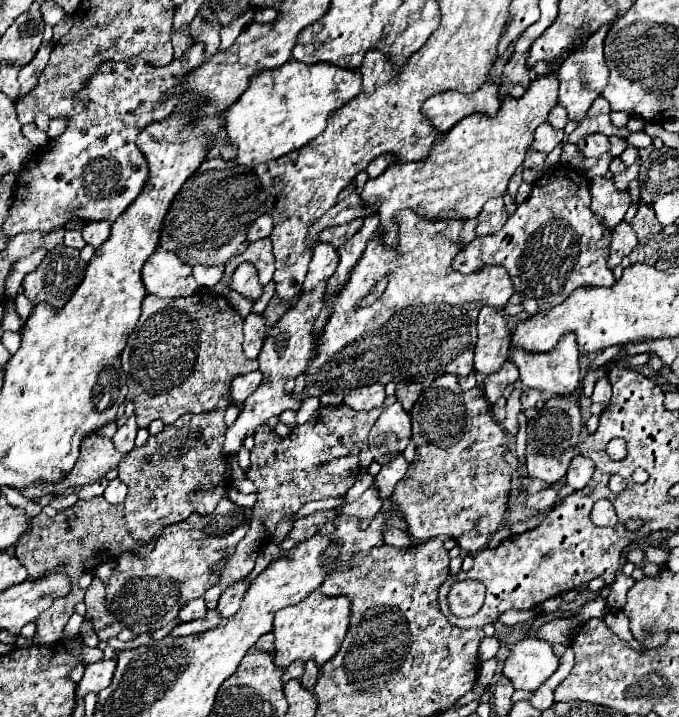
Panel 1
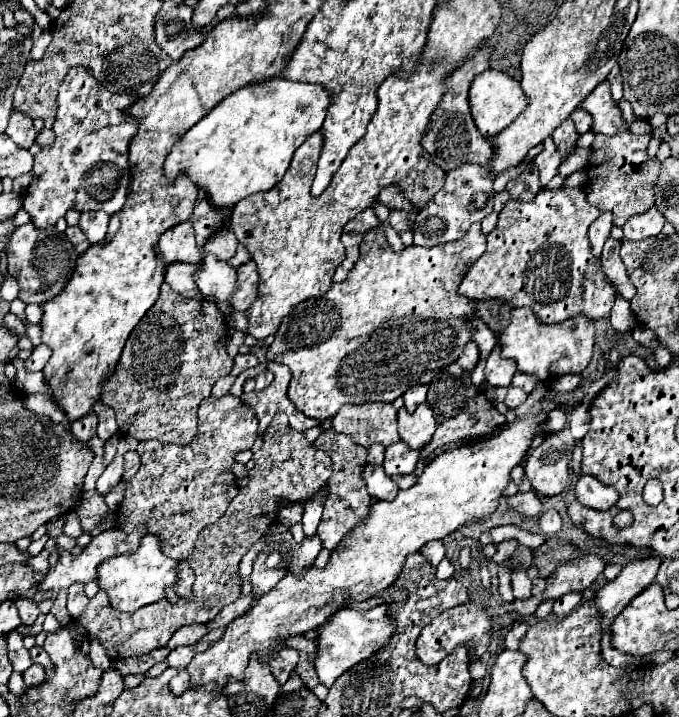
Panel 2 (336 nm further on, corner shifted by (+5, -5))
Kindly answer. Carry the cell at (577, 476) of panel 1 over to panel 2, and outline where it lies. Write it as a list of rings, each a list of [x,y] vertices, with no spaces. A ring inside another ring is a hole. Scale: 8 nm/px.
[[[586,474],[580,476],[574,492],[580,504],[594,508],[594,510],[610,510],[620,498],[620,492],[616,488],[606,486],[594,476],[586,476]]]

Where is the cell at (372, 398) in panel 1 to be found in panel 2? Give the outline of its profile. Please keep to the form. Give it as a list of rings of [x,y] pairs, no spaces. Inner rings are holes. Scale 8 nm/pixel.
[[[384,402],[350,404],[332,418],[332,426],[338,434],[350,436],[356,444],[364,448],[370,448],[374,442],[390,446],[400,440],[396,414],[398,410],[392,404]]]

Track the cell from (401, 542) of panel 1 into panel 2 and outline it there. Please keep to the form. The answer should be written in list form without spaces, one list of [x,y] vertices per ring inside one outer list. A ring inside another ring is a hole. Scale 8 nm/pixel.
[[[434,540],[434,542],[428,542],[420,554],[432,564],[432,566],[438,566],[440,560],[444,558],[444,542],[442,540]]]

